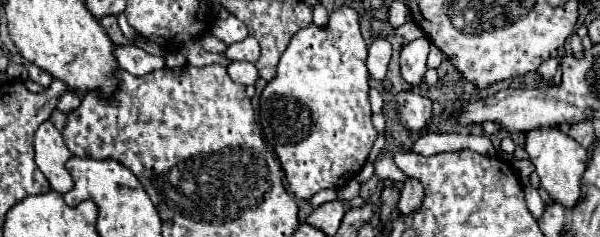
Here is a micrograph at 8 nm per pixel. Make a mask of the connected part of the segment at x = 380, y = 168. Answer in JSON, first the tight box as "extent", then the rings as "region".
{"extent":[374,157,406,183],"region":[[[380,157],[374,161],[374,175],[380,179],[390,179],[396,183],[404,183],[406,175],[396,167],[396,163],[390,157]]]}

